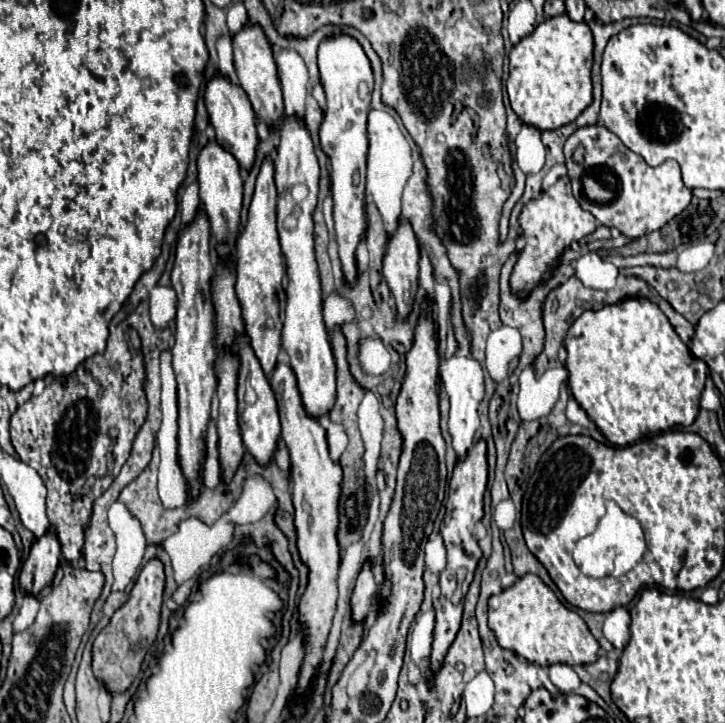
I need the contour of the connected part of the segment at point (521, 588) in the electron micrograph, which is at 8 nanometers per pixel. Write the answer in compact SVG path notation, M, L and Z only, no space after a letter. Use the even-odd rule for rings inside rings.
M536 574L518 578L514 586L490 598L488 624L494 630L500 646L540 666L552 666L558 662L570 666L590 664L598 658L600 646L590 634L586 622L574 610L566 608Z

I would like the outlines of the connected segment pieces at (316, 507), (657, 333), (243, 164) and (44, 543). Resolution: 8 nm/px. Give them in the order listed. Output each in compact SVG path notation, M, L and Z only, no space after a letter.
M276 364L270 384L276 392L278 400L278 412L282 422L282 436L290 450L290 464L292 464L292 498L296 508L296 532L298 532L298 550L302 556L302 562L308 566L308 588L300 600L300 622L306 634L306 656L300 670L296 694L304 692L304 688L310 684L312 676L316 674L316 668L322 662L324 646L330 634L332 616L336 610L336 578L338 578L338 498L340 498L340 482L342 482L342 468L338 462L334 462L328 454L328 442L326 442L326 430L322 428L320 420L310 416L302 404L300 390L296 384L296 374L290 368L290 364Z
M626 298L600 310L582 312L568 328L564 346L568 352L566 368L570 372L568 386L572 396L612 444L628 446L650 434L666 432L676 426L690 426L698 416L708 368L690 354L664 312L648 298Z
M216 76L208 86L206 86L206 110L210 114L210 124L216 130L216 140L218 144L228 150L240 168L250 170L254 166L256 158L256 146L258 146L258 134L256 134L256 114L252 110L252 104L248 102L248 96L240 86L234 86L228 78Z
M52 528L34 540L30 556L20 570L20 586L24 592L38 596L46 584L52 582L60 560L60 542Z

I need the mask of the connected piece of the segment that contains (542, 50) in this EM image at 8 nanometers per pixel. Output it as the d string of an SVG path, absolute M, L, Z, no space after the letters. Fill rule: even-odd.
M566 14L546 18L510 52L510 78L506 82L510 106L524 124L538 130L556 130L578 118L592 102L592 50L594 40L586 22L572 22Z

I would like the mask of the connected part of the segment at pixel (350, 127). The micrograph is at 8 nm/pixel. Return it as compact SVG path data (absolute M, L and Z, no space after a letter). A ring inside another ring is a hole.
M332 36L328 40L324 40L318 48L318 66L320 66L320 80L322 80L322 88L326 92L326 100L328 100L328 110L324 114L324 122L322 122L322 128L320 128L320 142L322 142L322 150L328 154L330 158L330 164L332 164L332 196L334 196L334 234L336 234L336 242L338 242L338 256L340 256L340 262L342 262L342 272L344 272L344 278L348 282L352 282L356 278L356 246L360 242L360 234L366 230L366 212L364 212L364 184L366 184L366 152L368 152L368 136L366 136L366 116L370 112L370 96L372 96L372 88L374 88L374 76L372 76L372 68L370 68L370 62L362 50L362 46L350 38L350 36ZM354 174L360 176L358 182L354 182Z

